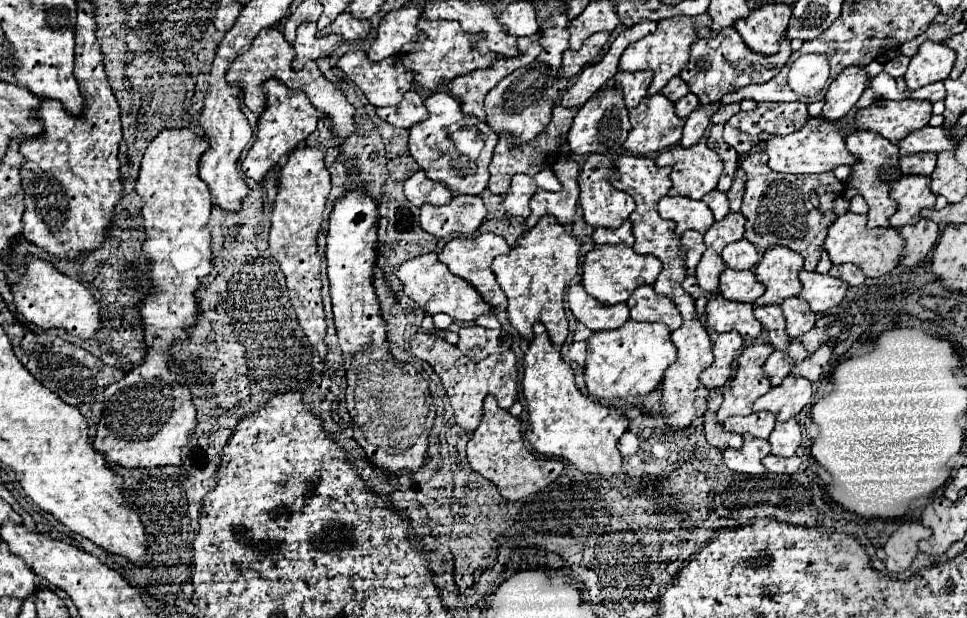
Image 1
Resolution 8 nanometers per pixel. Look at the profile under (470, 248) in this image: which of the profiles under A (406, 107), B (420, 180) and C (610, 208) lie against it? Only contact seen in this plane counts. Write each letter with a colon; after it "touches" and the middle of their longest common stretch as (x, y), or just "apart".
A: apart
B: apart
C: apart

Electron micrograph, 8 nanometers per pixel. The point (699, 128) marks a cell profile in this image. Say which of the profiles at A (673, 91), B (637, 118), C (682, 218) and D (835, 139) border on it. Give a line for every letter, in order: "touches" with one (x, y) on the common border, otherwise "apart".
A: apart
B: touches (682, 131)
C: apart
D: apart

